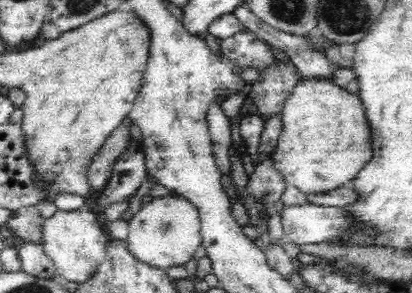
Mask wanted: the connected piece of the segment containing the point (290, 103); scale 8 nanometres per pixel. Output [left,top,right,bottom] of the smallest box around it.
[272,78,372,196]

